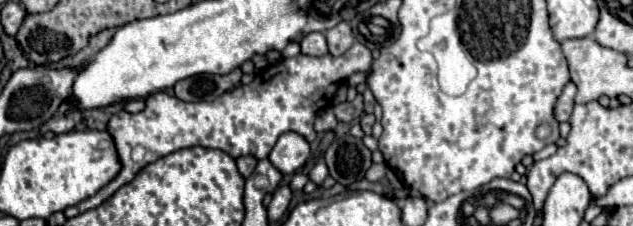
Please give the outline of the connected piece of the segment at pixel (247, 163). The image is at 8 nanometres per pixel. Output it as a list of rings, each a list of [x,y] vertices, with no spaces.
[[[239,156],[239,158],[237,158],[237,168],[239,168],[239,172],[241,172],[245,178],[251,176],[251,172],[253,172],[255,166],[257,166],[257,158],[255,158],[255,156]]]

